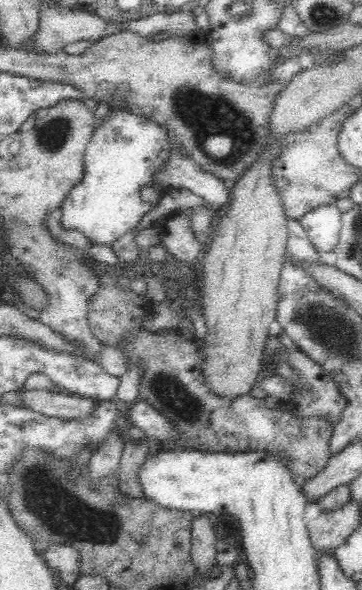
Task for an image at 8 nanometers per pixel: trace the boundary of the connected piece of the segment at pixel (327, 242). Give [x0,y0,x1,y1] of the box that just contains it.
[299,204,341,252]

